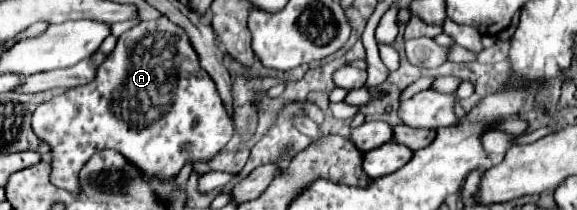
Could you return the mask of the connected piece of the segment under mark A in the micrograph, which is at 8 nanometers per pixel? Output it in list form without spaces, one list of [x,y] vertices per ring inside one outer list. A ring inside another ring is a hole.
[[[161,17],[157,21],[141,21],[131,31],[123,33],[115,51],[107,57],[103,67],[99,67],[95,81],[73,87],[39,105],[33,113],[33,131],[51,145],[51,183],[75,191],[75,187],[79,187],[81,167],[93,153],[103,149],[115,149],[125,155],[143,171],[145,179],[171,181],[185,161],[201,163],[213,159],[233,137],[233,121],[223,107],[213,79],[199,67],[199,59],[195,59],[185,31],[175,27],[167,17]]]

